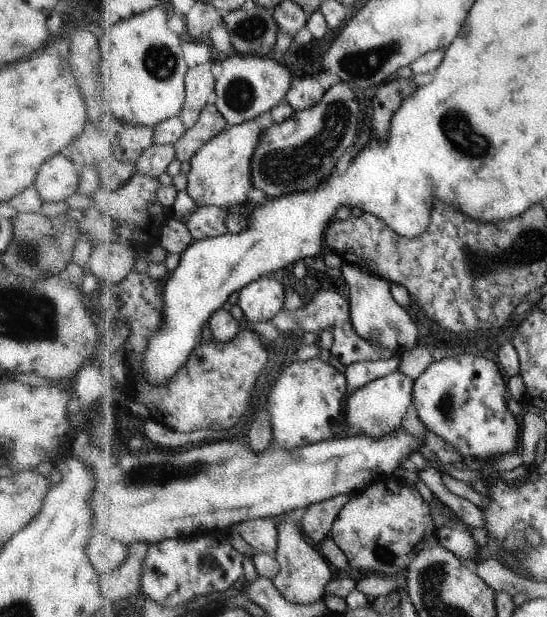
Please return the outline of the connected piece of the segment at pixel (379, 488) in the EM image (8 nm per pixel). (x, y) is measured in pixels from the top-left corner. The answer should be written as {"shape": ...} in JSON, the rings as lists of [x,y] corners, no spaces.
{"shape":[[[391,475],[378,478],[365,490],[350,496],[350,504],[339,516],[331,538],[348,557],[351,568],[364,574],[396,577],[406,570],[415,546],[436,531],[430,505],[422,494],[416,488],[403,486]]]}

